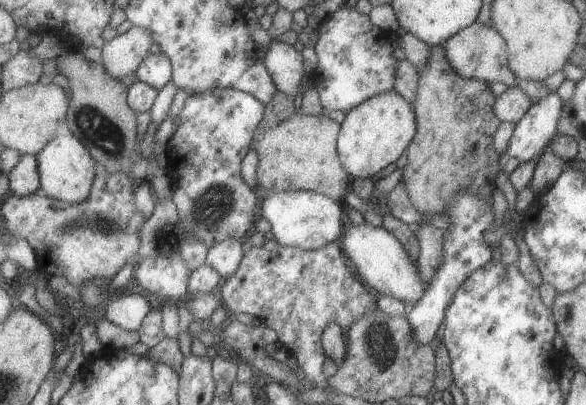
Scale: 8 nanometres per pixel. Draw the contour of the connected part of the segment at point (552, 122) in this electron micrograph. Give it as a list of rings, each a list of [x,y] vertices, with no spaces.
[[[557,92],[531,105],[525,117],[515,124],[513,137],[507,145],[508,157],[515,157],[520,163],[539,161],[556,136],[563,105]]]

